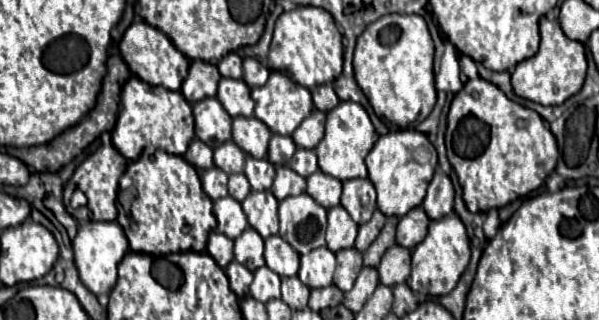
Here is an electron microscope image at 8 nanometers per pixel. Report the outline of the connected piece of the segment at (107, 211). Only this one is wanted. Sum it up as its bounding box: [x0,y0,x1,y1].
[63,147,127,221]

